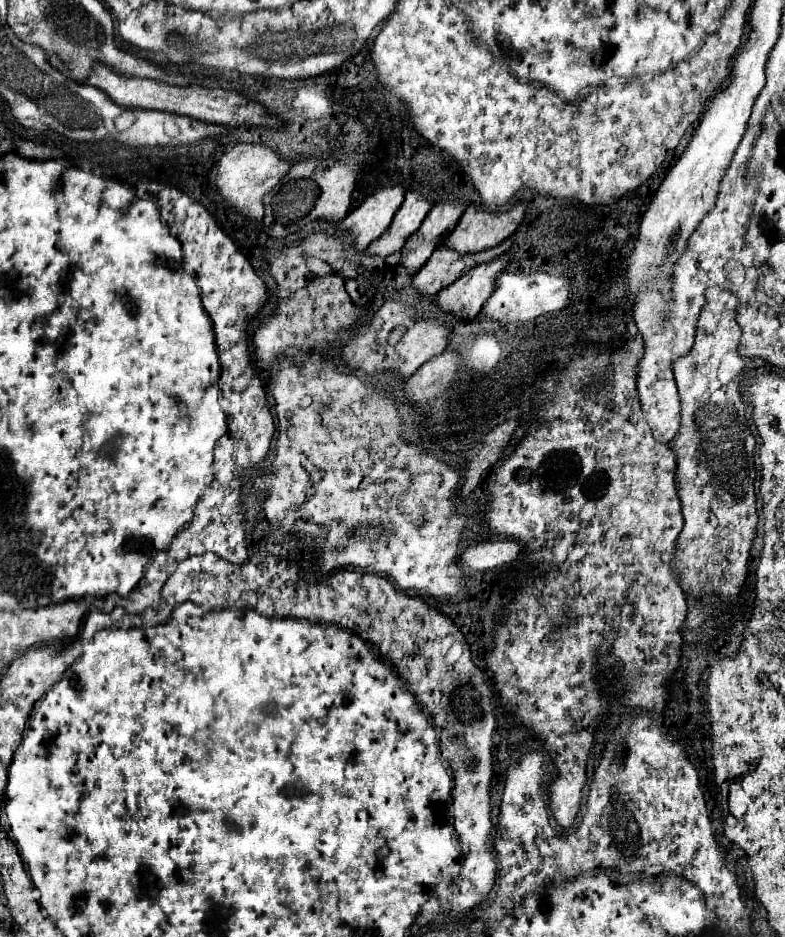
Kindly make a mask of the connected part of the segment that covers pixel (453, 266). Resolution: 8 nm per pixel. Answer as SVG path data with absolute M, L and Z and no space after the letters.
M512 238L504 240L502 244L490 250L484 250L478 254L466 254L466 256L440 246L434 250L428 262L420 268L420 272L412 278L412 286L420 296L434 296L444 286L450 286L460 274L466 274L468 270L472 270L472 266L478 266L480 262L490 262L492 258L506 254L510 244L512 244Z

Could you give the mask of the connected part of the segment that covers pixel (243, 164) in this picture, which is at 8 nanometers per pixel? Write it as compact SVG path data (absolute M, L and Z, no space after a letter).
M236 144L218 162L216 186L218 186L218 192L222 194L222 198L232 208L242 212L246 218L260 222L264 216L262 196L266 192L270 192L284 178L284 174L288 170L290 170L290 162L280 160L280 156L276 152L272 152L270 148L260 146L260 144Z

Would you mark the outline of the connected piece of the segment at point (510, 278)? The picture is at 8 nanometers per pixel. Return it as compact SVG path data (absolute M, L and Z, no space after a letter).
M536 272L528 276L516 276L516 274L498 274L496 276L496 290L486 300L480 318L498 320L500 324L508 322L528 322L534 320L546 312L562 310L568 304L568 286L566 278L556 278L546 272Z

